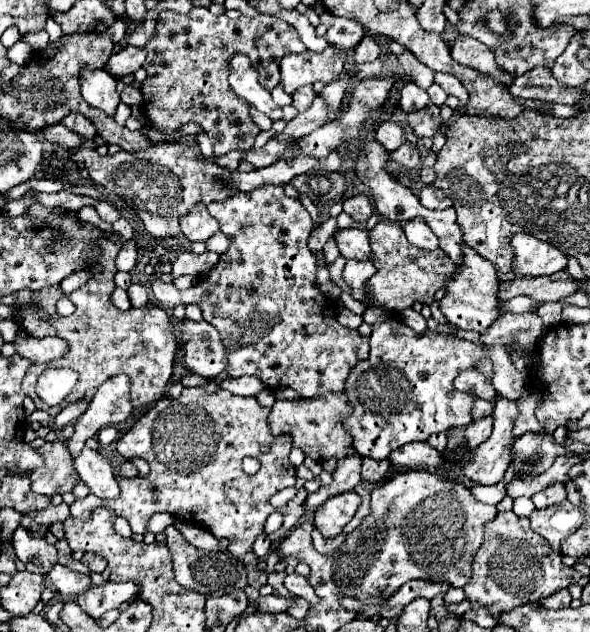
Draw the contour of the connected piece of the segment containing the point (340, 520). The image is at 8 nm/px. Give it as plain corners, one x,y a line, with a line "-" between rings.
346,491
336,497
330,497
320,505
314,513
314,525
320,529
320,533
328,537
336,537
342,527
354,517
356,509
360,507
360,495
356,491

